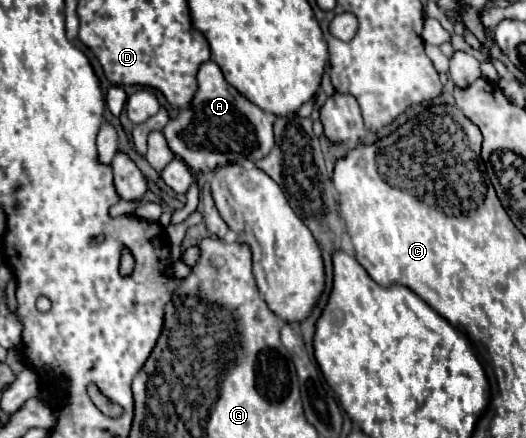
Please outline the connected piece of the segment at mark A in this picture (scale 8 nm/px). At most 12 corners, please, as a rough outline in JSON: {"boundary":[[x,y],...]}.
{"boundary":[[204,62],[198,90],[162,132],[198,174],[228,154],[258,162],[266,112]]}

